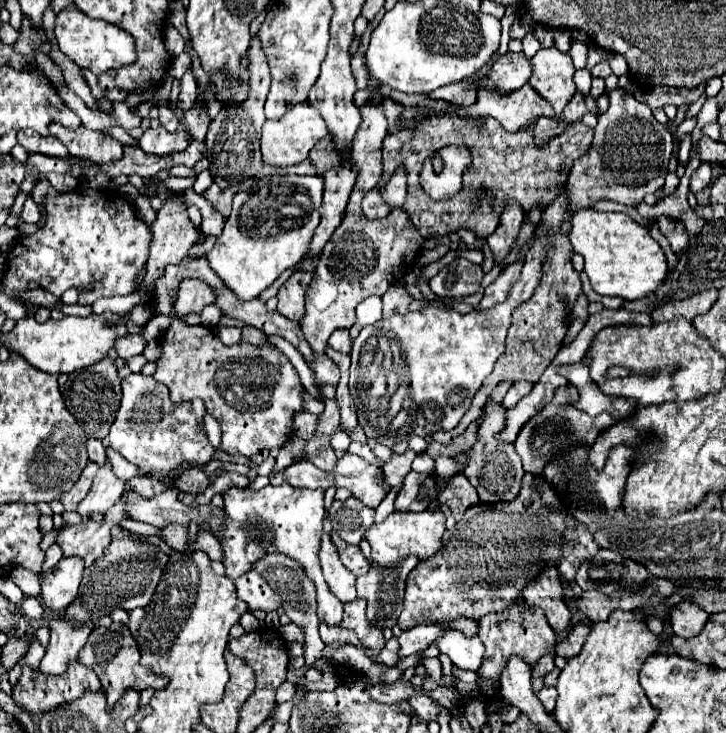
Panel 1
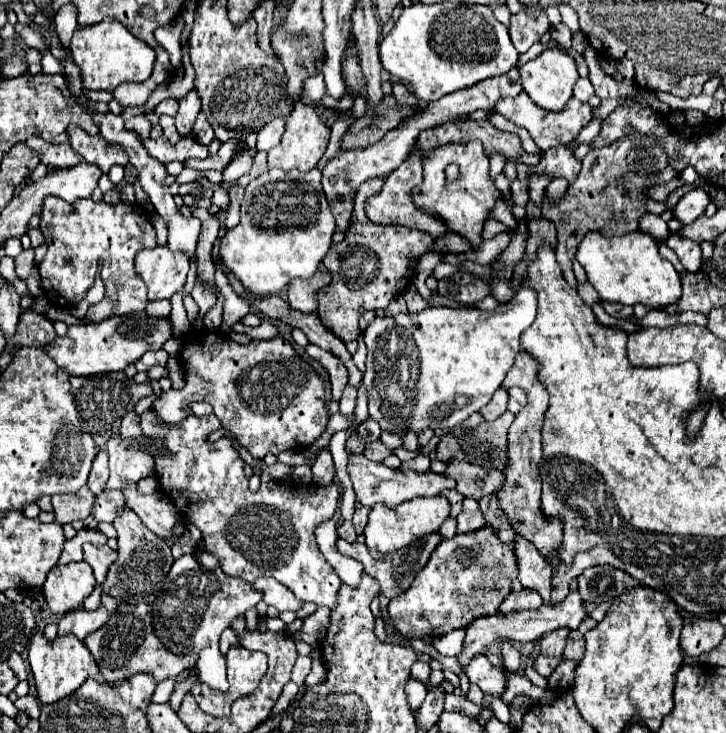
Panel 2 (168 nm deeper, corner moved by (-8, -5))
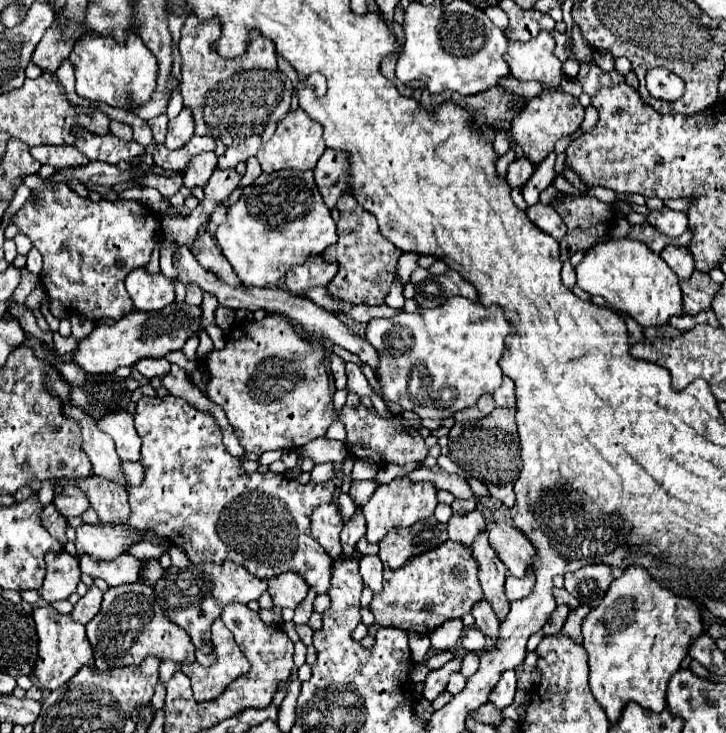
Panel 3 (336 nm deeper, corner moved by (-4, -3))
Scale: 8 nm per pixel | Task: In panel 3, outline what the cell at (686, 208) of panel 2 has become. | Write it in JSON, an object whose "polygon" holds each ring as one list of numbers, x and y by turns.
{"polygon":[[665,207,661,211,651,211,647,215,647,223,667,237,679,237,681,233,687,231,685,229,685,213,671,211]]}

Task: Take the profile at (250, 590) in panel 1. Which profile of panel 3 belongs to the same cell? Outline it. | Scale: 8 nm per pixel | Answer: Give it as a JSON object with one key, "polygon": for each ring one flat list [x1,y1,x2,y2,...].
{"polygon":[[293,571,271,577,271,579,267,579,267,583,269,583,267,591,273,597,275,607,281,607,281,609,283,607,295,609,309,593,309,585,305,583,305,579]]}

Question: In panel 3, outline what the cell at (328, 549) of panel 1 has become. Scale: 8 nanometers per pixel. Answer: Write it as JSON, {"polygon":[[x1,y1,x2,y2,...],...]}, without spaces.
{"polygon":[[335,501,321,503,311,517,311,533,319,541,319,545,337,559,341,555,341,543,339,533,343,529,343,517,339,513,339,507]]}

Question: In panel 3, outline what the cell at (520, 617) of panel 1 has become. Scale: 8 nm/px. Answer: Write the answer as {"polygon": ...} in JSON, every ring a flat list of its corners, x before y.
{"polygon":[[527,571,525,577,521,577,521,579,517,579,513,575,509,575,505,579,505,593,507,593,509,601,527,597,531,593,531,587,533,587,533,571]]}

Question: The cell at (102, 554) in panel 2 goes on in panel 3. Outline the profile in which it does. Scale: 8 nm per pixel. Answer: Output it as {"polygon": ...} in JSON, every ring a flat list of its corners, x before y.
{"polygon":[[123,553,121,557,113,561,107,561,107,563,103,561,101,565,93,565,89,557,81,555,79,565,81,565,81,573,87,573,91,577,101,577,109,587,117,587,125,583,139,583,143,577,143,561,127,553]]}

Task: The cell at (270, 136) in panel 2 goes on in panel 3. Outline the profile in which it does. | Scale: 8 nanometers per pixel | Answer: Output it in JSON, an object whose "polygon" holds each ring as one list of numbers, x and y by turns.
{"polygon":[[251,157,251,161,247,163,247,171,245,171,245,175,241,177,241,181,239,181,239,187,247,187,247,185,251,185,251,183,259,177,259,173,261,173,259,161,257,161,257,157]]}

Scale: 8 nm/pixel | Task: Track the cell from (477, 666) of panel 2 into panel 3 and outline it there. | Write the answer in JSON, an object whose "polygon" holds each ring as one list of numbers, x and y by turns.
{"polygon":[[505,671,501,675,501,681,495,685,489,701,497,707,497,709,505,709,513,703,513,697,515,697,515,681,517,681,517,675,515,671]]}

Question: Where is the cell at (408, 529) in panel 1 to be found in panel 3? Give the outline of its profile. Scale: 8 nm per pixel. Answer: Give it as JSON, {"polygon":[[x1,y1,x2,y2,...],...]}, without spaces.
{"polygon":[[397,477,387,485,375,489,371,499,361,507,367,519,367,539,371,543,381,541,393,527,409,527,423,517,431,517,437,505,437,489,433,483,413,483,407,477]]}

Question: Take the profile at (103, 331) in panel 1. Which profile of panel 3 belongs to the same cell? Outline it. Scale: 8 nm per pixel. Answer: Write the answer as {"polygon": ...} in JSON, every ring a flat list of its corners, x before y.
{"polygon":[[173,303,161,313,129,313,113,325,97,325,93,333,79,341,75,349,75,363,89,375,113,373,117,367,133,367,137,361,153,357,165,357,171,351,183,349,185,341,191,339,201,325,201,307,187,303]]}

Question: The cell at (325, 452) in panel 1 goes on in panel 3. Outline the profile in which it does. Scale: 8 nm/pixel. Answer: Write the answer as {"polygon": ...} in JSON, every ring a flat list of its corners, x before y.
{"polygon":[[319,463,313,467,311,471,311,479,315,483,323,483,323,481,331,481,333,477,333,465,331,463]]}

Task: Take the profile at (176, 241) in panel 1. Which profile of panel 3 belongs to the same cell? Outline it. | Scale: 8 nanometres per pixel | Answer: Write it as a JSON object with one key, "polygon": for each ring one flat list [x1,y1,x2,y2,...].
{"polygon":[[135,269,125,279,125,287,135,311,159,311,175,301,173,281,161,273,149,275,145,269]]}

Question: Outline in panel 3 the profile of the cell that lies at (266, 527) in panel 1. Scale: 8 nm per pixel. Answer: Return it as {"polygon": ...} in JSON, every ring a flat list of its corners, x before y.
{"polygon":[[147,395,141,397,141,399,137,401,137,409,135,409,135,429,137,429,137,433,139,433,139,437,141,437,141,441,143,441,143,447,141,447,141,461,139,461,139,463,141,463,143,469,145,469,145,479,143,479,141,485,129,485,129,487,127,487,129,507,131,507,129,519,127,519,127,523,125,523,125,521,119,521,119,523,101,523,101,521,99,521,99,525,79,525,79,527,77,527,77,541,75,541,75,547,77,547,79,555,85,555,85,553,87,553,93,561,113,561,113,559,117,559,121,553,125,553,131,545,139,543,141,537,143,537,147,531,151,531,151,533,155,533,157,537,165,537,165,539,169,539,173,545,181,547,191,563,205,563,205,561,223,563,225,559,229,559,229,561,233,561,233,563,237,563,237,565,243,565,249,573,253,573,253,575,259,577,259,579,269,579,269,577,273,577,273,575,277,575,277,573,285,573,285,571,297,571,297,573,301,573,301,575,305,577,307,585,313,587,315,593,321,595,321,593,327,593,327,591,329,591,331,563,333,563,333,559,325,553,325,549,321,549,321,545,317,545,317,541,313,541,309,523,311,523,311,513,313,513,313,509,315,509,317,505,321,505,321,501,331,501,331,499,333,499,335,485,333,485,331,481,321,483,321,485,319,485,319,483,313,483,313,481,307,483,307,485,301,485,299,481,291,481,291,479,287,479,285,475,275,475,275,473,271,473,271,471,245,475,245,471,241,469,241,461,225,451,225,447,223,447,223,443,221,443,221,429,219,429,219,425,215,423,213,415,195,409,193,405,189,405,187,401,183,401,181,397,173,397,173,395,167,395,165,399,159,399,159,397,153,399,153,397,147,397]]}

